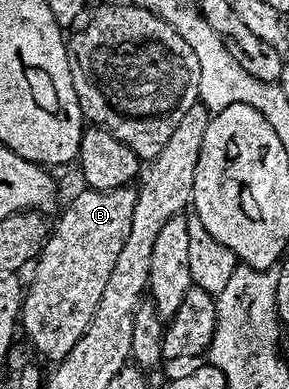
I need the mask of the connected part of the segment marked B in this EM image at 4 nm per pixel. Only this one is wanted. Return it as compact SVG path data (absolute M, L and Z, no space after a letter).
M133 186L117 187L111 191L82 192L67 205L53 224L42 252L33 264L34 276L24 291L20 318L20 331L28 340L30 347L46 359L60 361L84 337L84 329L88 329L88 321L96 313L100 305L100 297L104 294L104 284L112 274L112 265L116 265L116 257L120 257L120 249L124 249L124 241L128 237L128 229L132 227L132 209L136 209L137 190Z

